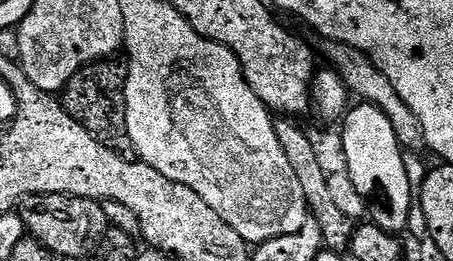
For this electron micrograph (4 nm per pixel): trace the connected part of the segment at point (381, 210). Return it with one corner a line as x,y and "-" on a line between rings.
368,102
358,105
354,105
341,122
345,170
356,190
366,200
370,221
388,232
404,233
415,206
415,197
411,194
407,170
403,164
404,151
386,113

